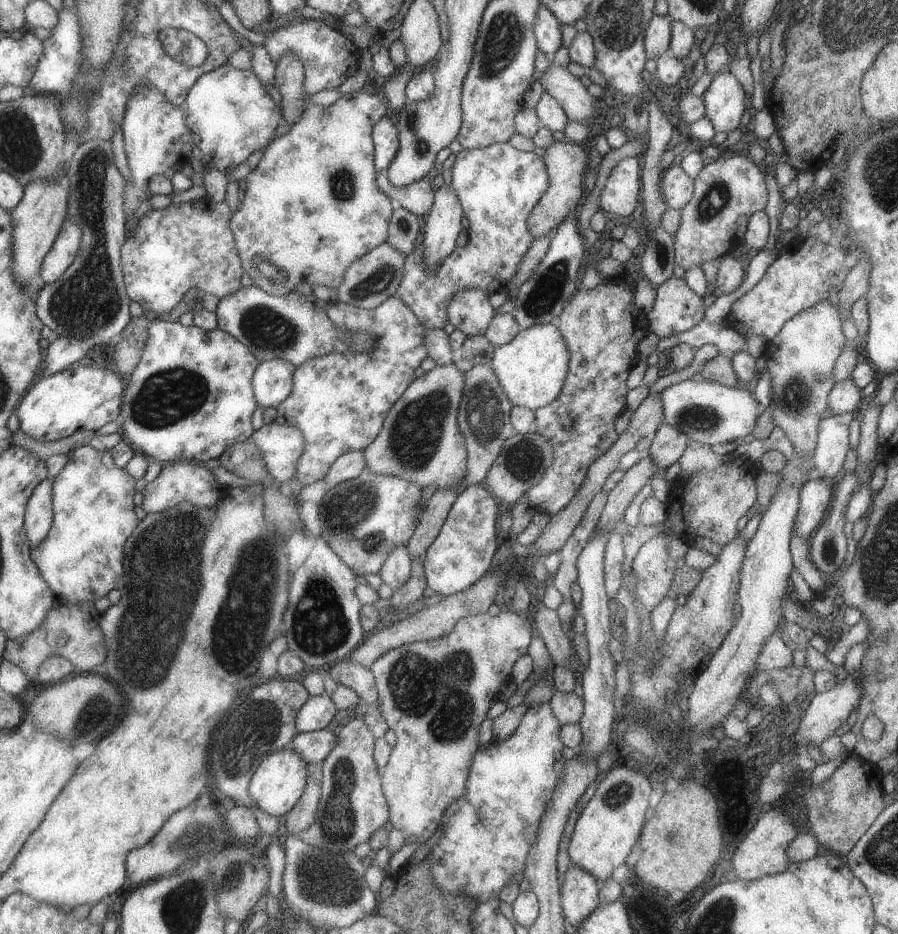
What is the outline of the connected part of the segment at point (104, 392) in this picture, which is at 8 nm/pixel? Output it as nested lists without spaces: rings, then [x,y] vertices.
[[[75,364],[53,375],[41,376],[22,399],[16,415],[20,429],[36,440],[55,443],[79,430],[97,431],[122,416],[127,381],[117,370]]]

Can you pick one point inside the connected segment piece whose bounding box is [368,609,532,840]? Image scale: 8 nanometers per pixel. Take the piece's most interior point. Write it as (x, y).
(433, 694)

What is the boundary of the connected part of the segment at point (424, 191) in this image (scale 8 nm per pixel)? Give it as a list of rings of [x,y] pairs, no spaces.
[[[377,171],[375,185],[377,189],[391,200],[396,200],[403,209],[419,218],[427,216],[434,202],[434,191],[427,178],[409,184],[407,187],[393,187],[387,179],[386,172]]]

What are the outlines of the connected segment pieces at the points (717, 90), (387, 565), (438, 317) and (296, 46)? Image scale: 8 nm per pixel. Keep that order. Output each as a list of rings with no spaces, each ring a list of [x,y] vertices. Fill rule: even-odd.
[[[726,70],[717,74],[701,96],[705,106],[705,117],[711,121],[716,132],[728,134],[742,128],[741,116],[745,112],[745,90]]]
[[[407,544],[405,546],[395,546],[377,574],[384,584],[387,584],[393,591],[398,590],[403,586],[403,582],[409,578],[410,572],[410,557],[407,552]]]
[[[508,141],[479,149],[459,150],[451,168],[454,194],[459,200],[464,216],[469,221],[467,243],[463,247],[456,247],[439,265],[427,269],[422,267],[422,244],[417,242],[414,250],[404,258],[404,276],[394,295],[413,312],[424,329],[449,327],[446,309],[460,289],[478,289],[488,296],[492,293],[504,292],[534,240],[527,229],[527,218],[548,188],[548,175],[542,158],[533,151],[519,151]]]
[[[304,18],[282,29],[275,29],[268,33],[263,47],[275,64],[285,52],[295,52],[304,71],[302,88],[305,96],[311,96],[326,89],[337,89],[347,78],[359,70],[360,50],[355,48],[339,31],[331,29],[328,24],[322,24],[317,20]]]

